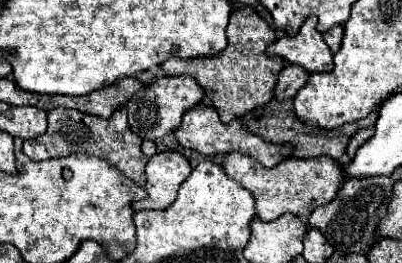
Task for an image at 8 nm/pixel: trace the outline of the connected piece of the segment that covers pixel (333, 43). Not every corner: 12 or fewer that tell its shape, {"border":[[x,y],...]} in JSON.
{"border":[[343,25],[323,33],[331,53],[337,53],[343,39]]}

